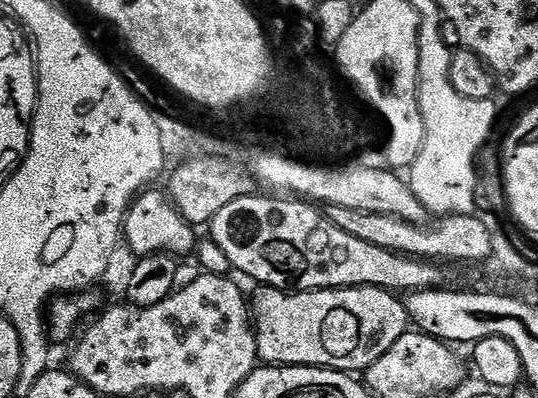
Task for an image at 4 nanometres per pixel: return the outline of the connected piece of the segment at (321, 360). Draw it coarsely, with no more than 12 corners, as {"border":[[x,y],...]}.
{"border":[[267,286],[250,304],[268,366],[364,374],[404,332],[385,288]]}

